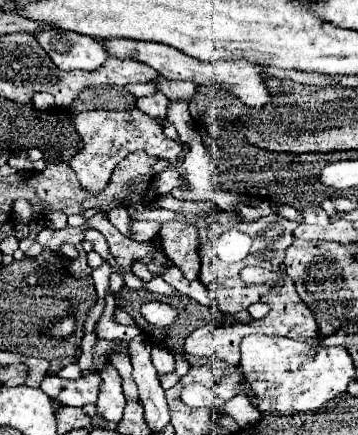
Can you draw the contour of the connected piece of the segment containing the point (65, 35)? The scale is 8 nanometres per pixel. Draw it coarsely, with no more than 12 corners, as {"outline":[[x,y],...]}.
{"outline":[[50,29],[34,37],[62,71],[96,71],[100,39]]}

